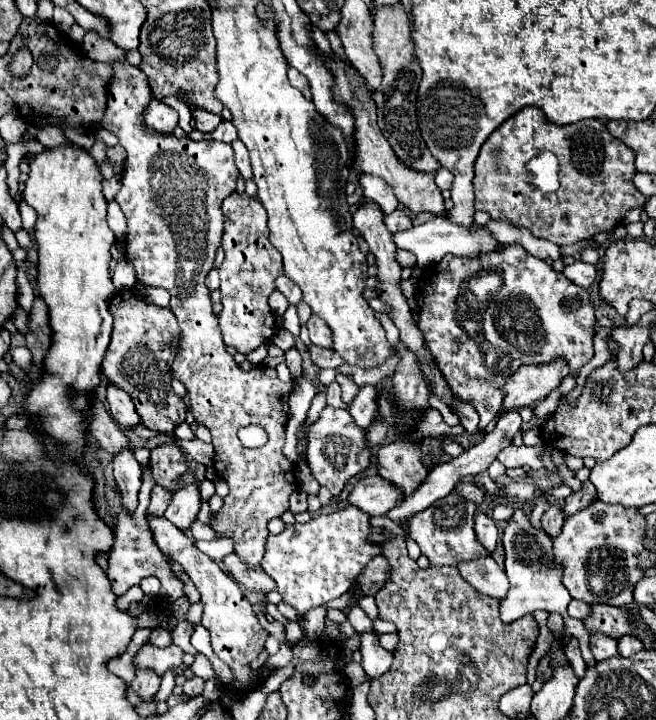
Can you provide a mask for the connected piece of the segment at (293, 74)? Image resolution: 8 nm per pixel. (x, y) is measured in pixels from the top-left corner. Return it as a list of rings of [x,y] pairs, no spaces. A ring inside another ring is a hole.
[[[289,68],[289,82],[291,82],[297,90],[301,90],[301,92],[303,92],[303,96],[305,96],[307,100],[311,100],[309,82],[307,82],[307,78],[305,78],[303,74],[299,74],[295,68]]]

